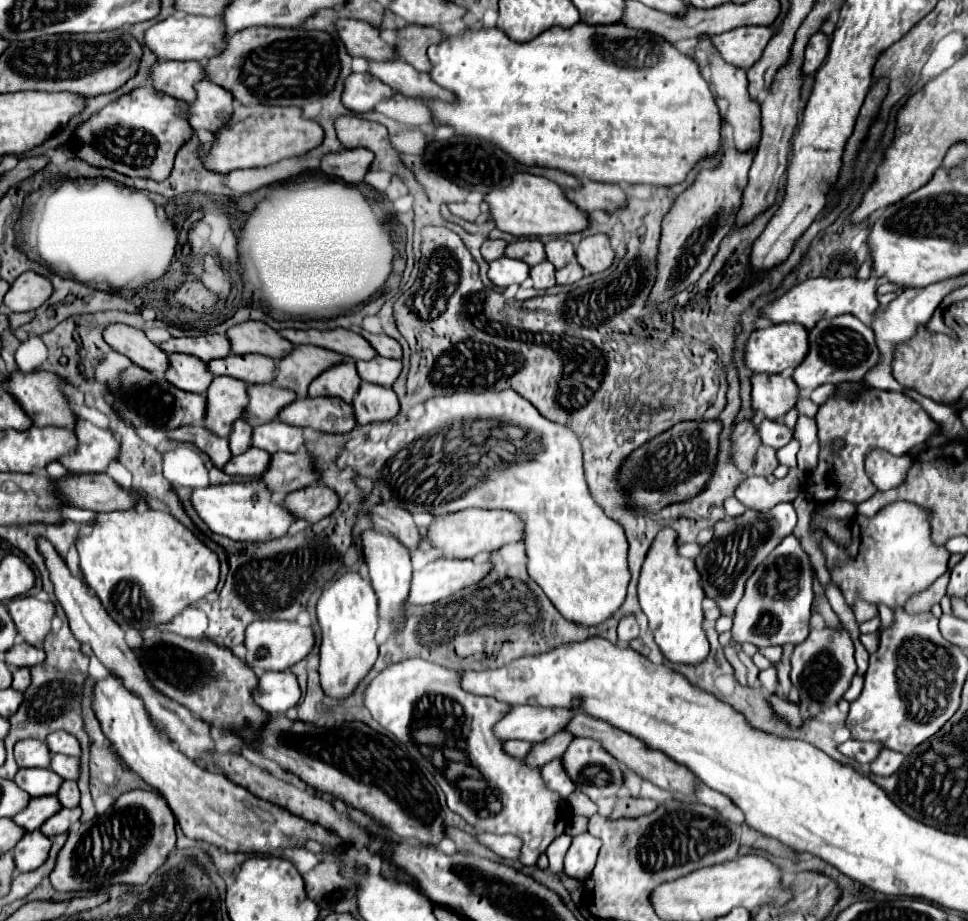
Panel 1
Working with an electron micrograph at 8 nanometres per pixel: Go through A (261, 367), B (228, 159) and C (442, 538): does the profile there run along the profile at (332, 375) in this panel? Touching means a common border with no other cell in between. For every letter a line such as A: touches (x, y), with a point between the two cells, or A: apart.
A: apart
B: apart
C: apart

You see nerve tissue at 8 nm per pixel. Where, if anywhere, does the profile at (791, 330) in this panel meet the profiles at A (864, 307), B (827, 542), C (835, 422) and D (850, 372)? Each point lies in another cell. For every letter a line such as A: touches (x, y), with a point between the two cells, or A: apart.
A: touches (793, 322)
B: apart
C: apart
D: touches (807, 351)

